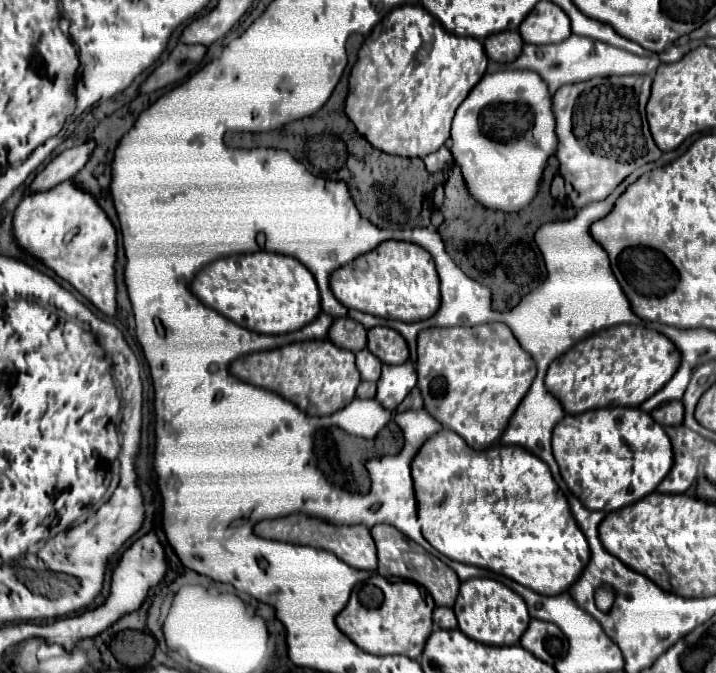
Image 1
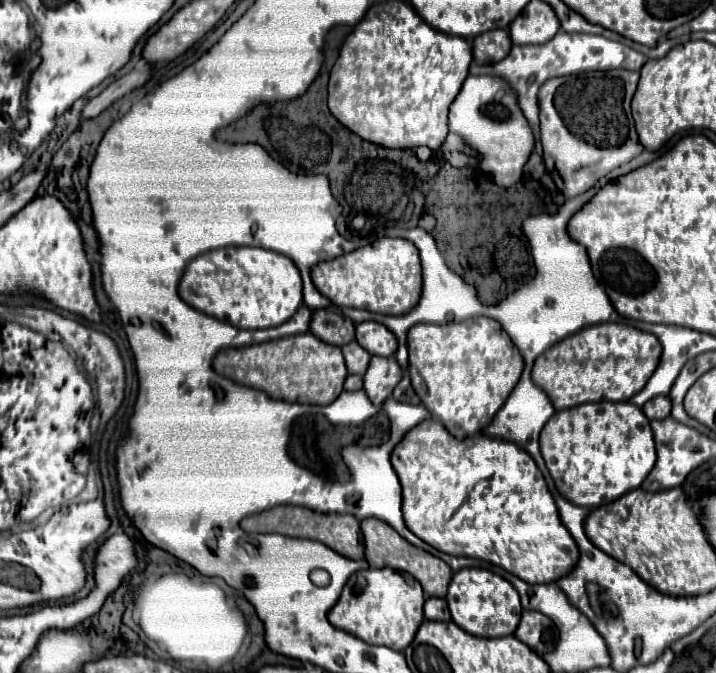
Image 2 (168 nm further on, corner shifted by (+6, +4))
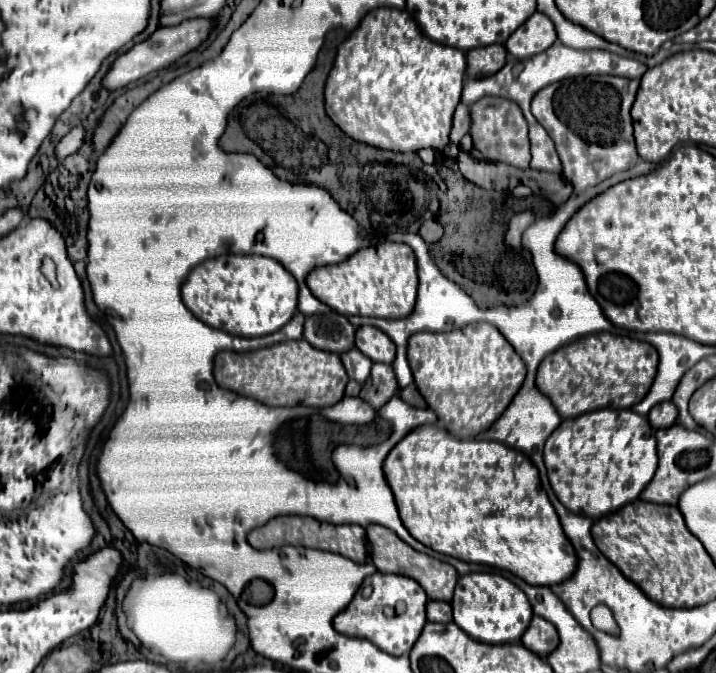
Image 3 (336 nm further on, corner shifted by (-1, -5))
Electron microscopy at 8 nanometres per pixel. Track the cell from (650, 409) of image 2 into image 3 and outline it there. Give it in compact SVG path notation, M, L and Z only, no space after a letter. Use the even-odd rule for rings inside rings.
M664 401L664 403L658 403L650 413L648 413L648 421L654 429L662 429L662 427L668 427L676 421L678 417L678 409L672 401Z

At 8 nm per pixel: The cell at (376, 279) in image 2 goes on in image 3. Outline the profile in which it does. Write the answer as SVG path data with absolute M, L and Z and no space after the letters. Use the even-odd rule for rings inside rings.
M384 241L376 247L366 247L336 265L324 265L306 277L306 285L316 299L338 311L340 315L364 315L402 319L412 313L418 291L416 257L406 243Z

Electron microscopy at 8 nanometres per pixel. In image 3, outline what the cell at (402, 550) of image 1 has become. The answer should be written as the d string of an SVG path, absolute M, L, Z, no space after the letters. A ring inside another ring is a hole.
M370 525L366 529L366 533L368 533L368 541L372 545L370 559L378 571L382 571L382 573L404 573L406 577L412 577L414 581L418 581L424 587L428 599L440 599L440 601L452 599L456 581L458 581L458 573L450 563L444 563L436 557L430 557L426 553L412 549L400 537L396 537L396 533L392 533L390 529L386 529L382 525Z

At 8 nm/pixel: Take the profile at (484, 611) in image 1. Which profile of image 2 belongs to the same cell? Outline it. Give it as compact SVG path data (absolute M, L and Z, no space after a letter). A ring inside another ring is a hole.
M483 568L459 570L449 586L447 604L453 622L475 636L509 636L521 620L521 602L517 590L501 576Z

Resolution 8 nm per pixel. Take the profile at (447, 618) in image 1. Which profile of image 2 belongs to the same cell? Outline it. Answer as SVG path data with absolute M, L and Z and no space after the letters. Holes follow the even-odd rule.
M427 598L425 602L425 618L429 620L451 620L451 614L449 614L449 608L445 604L445 600L441 598Z

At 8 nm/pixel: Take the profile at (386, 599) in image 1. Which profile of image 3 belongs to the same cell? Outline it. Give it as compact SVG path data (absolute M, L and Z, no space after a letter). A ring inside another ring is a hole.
M374 573L366 579L368 585L372 585L372 595L366 599L362 593L356 593L350 605L340 611L332 625L338 633L348 637L364 637L372 641L376 647L384 649L392 655L404 655L412 649L416 643L416 637L420 637L422 627L426 623L426 593L424 589L410 577L404 575L392 575L392 573ZM396 603L404 603L406 611L402 615L386 615L386 609L396 607Z

